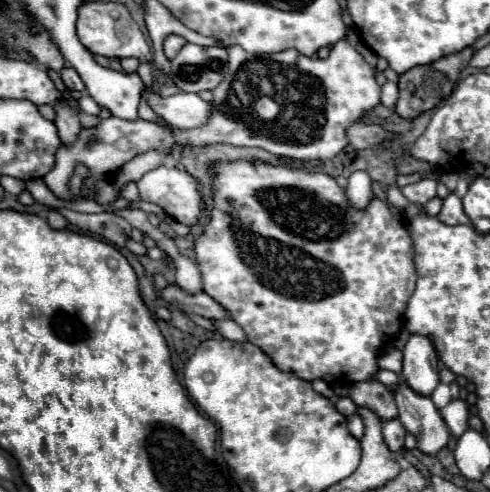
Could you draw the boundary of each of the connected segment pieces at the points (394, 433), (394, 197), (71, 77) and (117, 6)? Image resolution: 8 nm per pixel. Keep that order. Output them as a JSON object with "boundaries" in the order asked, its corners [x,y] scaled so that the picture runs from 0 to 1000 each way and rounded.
{"boundaries":[[[[796,852],[784,856],[784,872],[780,872],[784,896],[800,917],[816,917],[824,909],[824,888],[829,888],[829,872],[816,860],[816,852]]],[[[796,380],[796,384],[788,388],[788,396],[792,396],[792,409],[796,409],[800,417],[808,417],[816,429],[824,429],[824,421],[833,417],[833,404],[820,396],[820,388],[816,388],[812,380]]],[[[131,136],[131,140],[122,144],[122,157],[127,157],[127,165],[131,165],[131,173],[135,173],[139,181],[171,185],[171,169],[167,169],[167,161],[159,157],[155,140],[147,140],[147,136]]],[[[184,2],[159,18],[155,67],[163,87],[188,104],[192,112],[212,116],[278,116],[286,124],[310,128],[310,104],[298,91],[298,75],[290,71],[286,55],[269,39],[265,22],[249,6],[212,6],[212,2]]]]}

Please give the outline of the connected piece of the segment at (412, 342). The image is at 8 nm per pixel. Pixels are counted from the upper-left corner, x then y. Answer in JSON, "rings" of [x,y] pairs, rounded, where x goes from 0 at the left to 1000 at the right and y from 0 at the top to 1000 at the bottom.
{"rings":[[[837,681],[824,705],[820,770],[857,803],[878,803],[894,783],[894,722],[869,681]]]}

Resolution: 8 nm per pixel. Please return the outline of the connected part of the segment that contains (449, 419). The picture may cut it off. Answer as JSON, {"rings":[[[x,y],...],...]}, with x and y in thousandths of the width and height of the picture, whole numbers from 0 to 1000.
{"rings":[[[943,811],[922,815],[906,831],[898,831],[898,839],[902,839],[902,848],[906,848],[906,856],[910,856],[910,864],[914,864],[922,884],[939,888],[955,872],[955,860],[951,860],[951,852],[955,852],[955,823]]]}

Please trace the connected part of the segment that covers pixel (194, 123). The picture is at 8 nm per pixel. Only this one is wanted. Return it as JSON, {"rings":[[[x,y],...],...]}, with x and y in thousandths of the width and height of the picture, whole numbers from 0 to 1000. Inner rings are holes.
{"rings":[[[302,177],[298,205],[327,242],[367,262],[408,258],[412,250],[420,250],[429,230],[429,209],[412,205],[400,189],[363,189],[363,193],[331,197],[310,177]]]}

